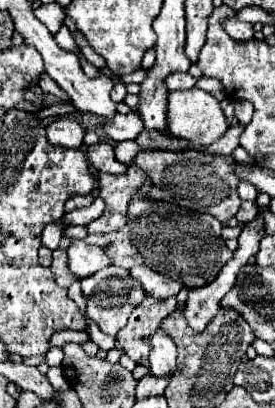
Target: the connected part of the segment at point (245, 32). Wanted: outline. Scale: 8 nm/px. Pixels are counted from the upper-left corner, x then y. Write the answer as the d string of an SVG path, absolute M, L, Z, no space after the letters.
M237 18L229 20L229 24L225 24L225 30L235 40L251 40L253 38L253 24L243 22L243 20L237 20Z

